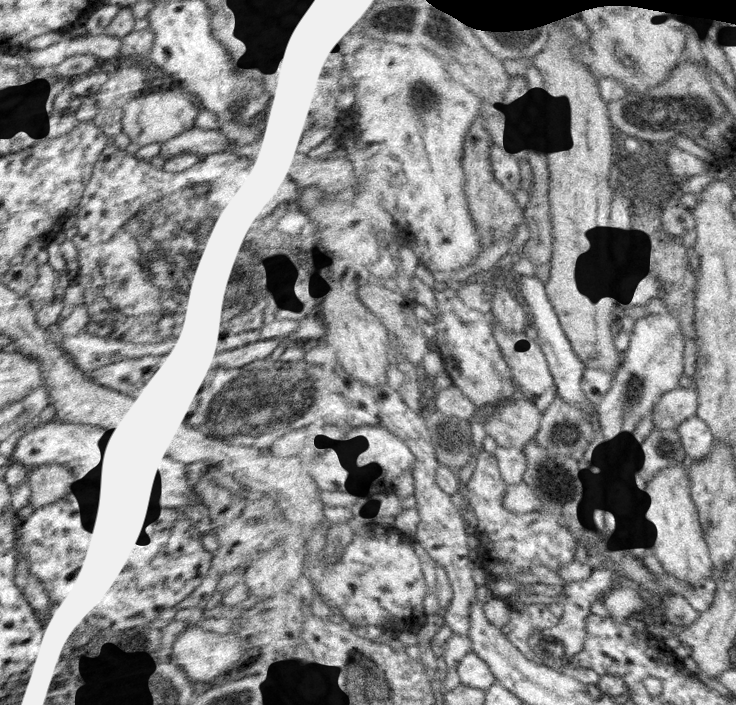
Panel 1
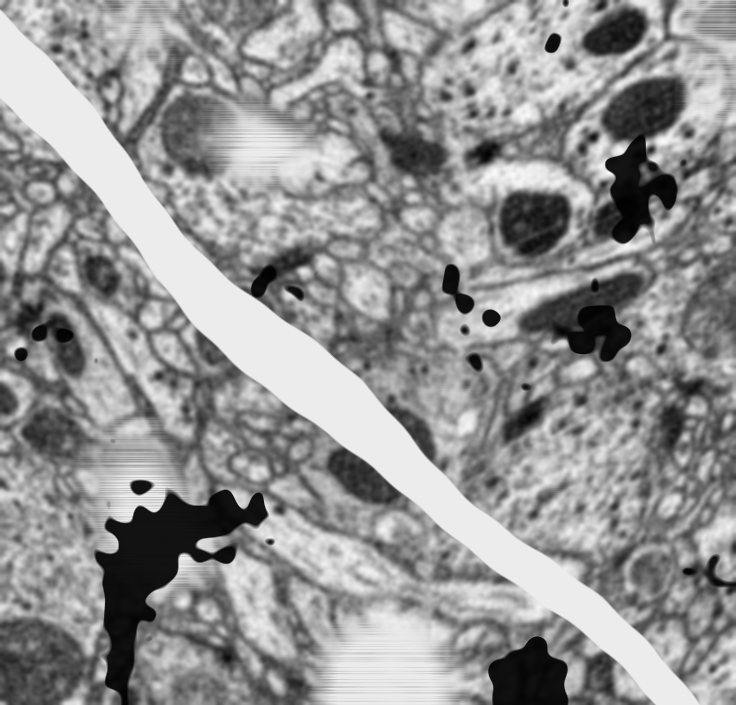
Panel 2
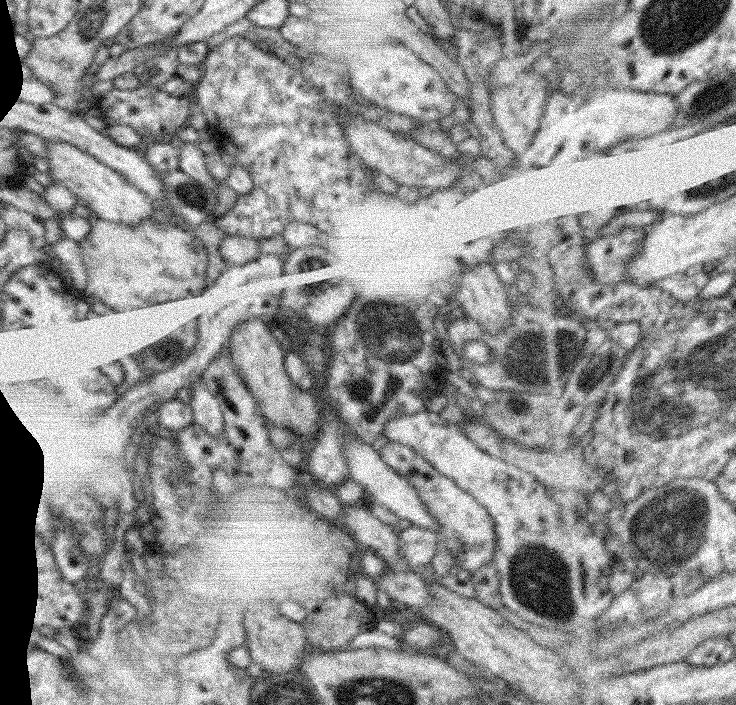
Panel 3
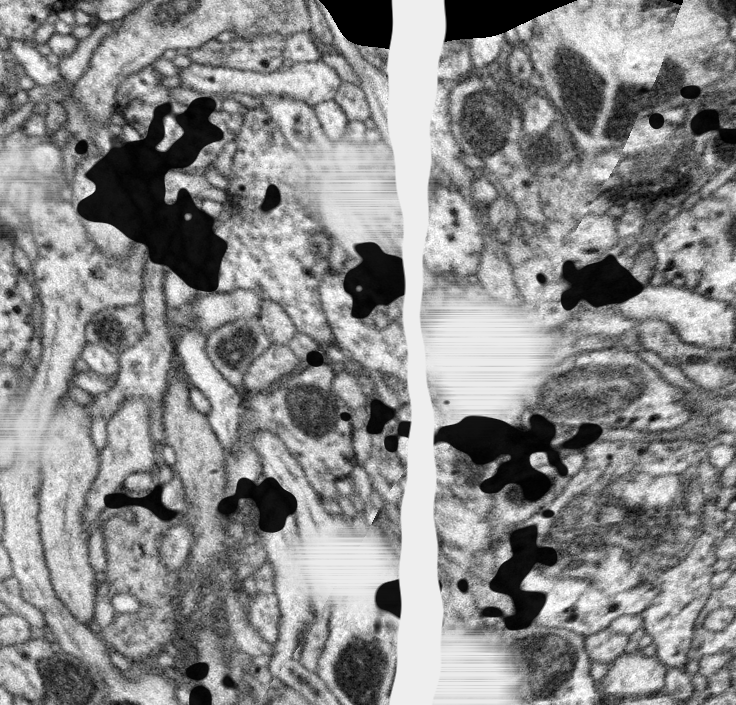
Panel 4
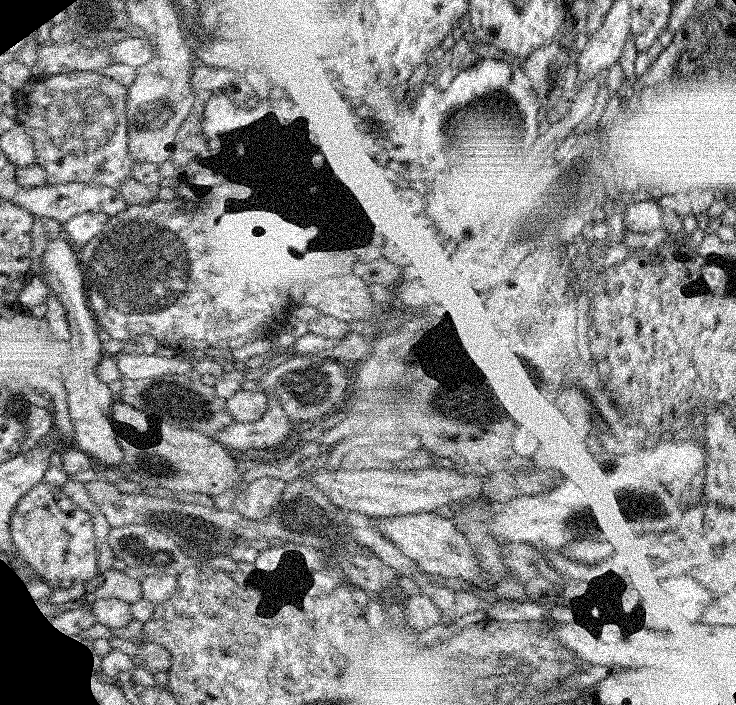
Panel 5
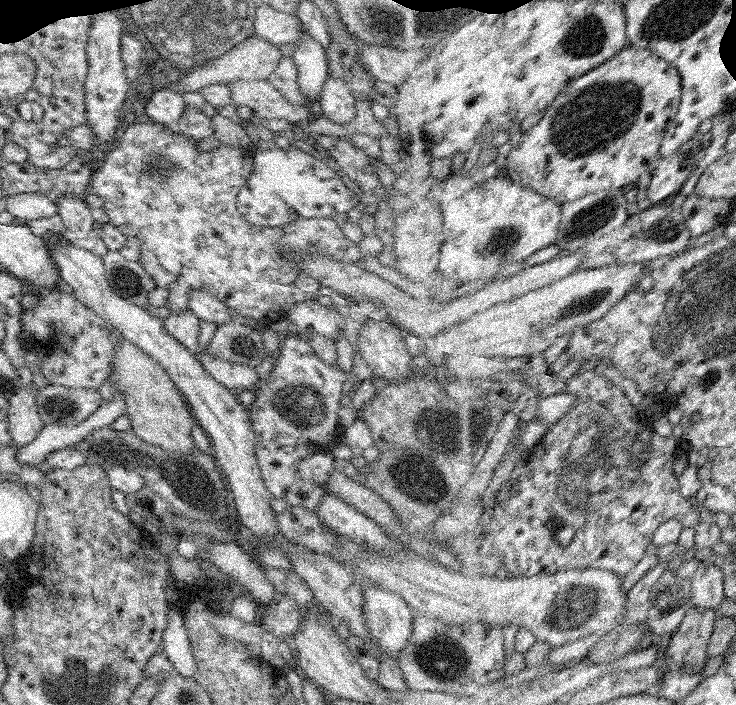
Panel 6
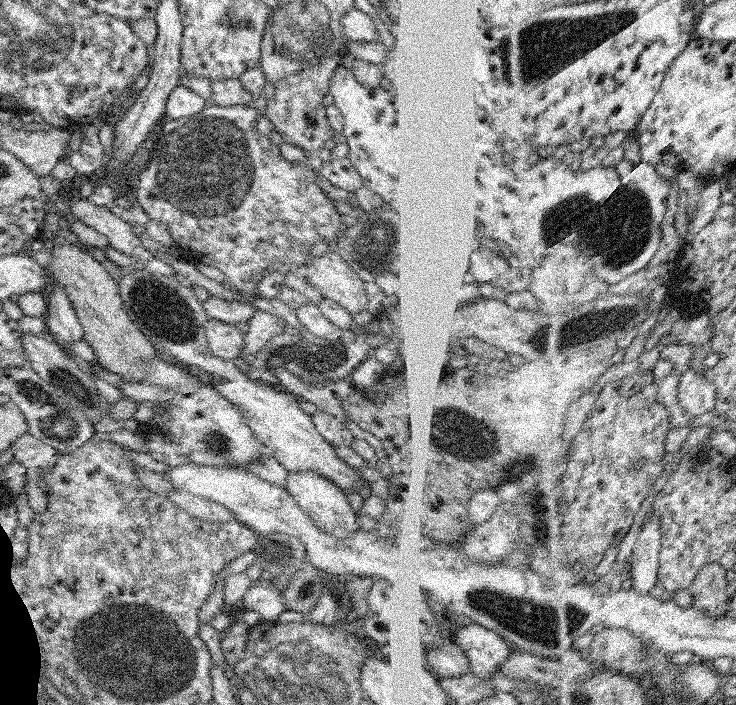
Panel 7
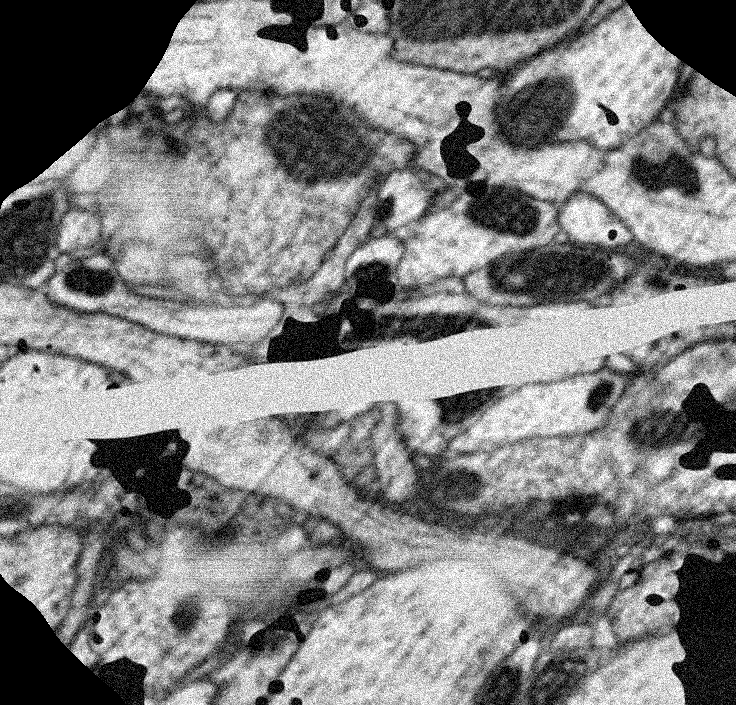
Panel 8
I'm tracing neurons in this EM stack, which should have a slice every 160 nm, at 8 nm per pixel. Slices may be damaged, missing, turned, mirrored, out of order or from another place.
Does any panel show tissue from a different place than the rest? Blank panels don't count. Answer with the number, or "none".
8

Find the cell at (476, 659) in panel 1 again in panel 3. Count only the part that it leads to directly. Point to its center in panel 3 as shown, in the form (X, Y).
(273, 13)

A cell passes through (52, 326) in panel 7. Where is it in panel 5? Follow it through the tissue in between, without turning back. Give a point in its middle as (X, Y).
(89, 400)

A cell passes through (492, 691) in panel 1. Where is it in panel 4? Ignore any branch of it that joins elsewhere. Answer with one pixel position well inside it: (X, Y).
(314, 83)

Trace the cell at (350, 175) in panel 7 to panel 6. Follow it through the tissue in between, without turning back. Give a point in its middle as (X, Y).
(287, 185)

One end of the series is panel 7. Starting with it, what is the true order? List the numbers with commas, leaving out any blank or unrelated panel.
7, 5, 2, 6, 3, 4, 1

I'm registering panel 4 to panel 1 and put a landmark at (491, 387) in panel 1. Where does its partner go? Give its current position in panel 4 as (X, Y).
(306, 415)

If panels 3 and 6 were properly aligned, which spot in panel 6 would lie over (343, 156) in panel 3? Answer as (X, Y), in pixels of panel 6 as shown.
(241, 245)

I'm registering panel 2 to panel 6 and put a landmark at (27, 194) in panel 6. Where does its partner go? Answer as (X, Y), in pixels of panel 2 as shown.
(35, 183)

